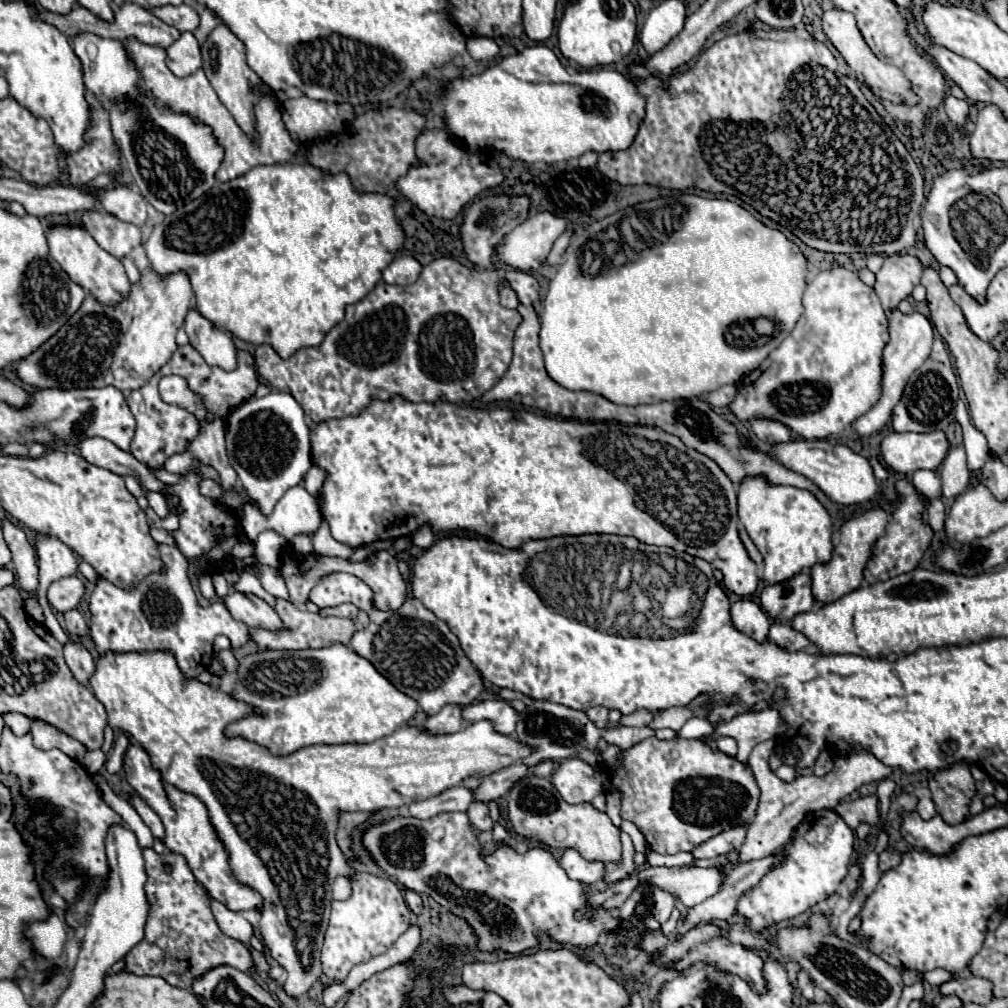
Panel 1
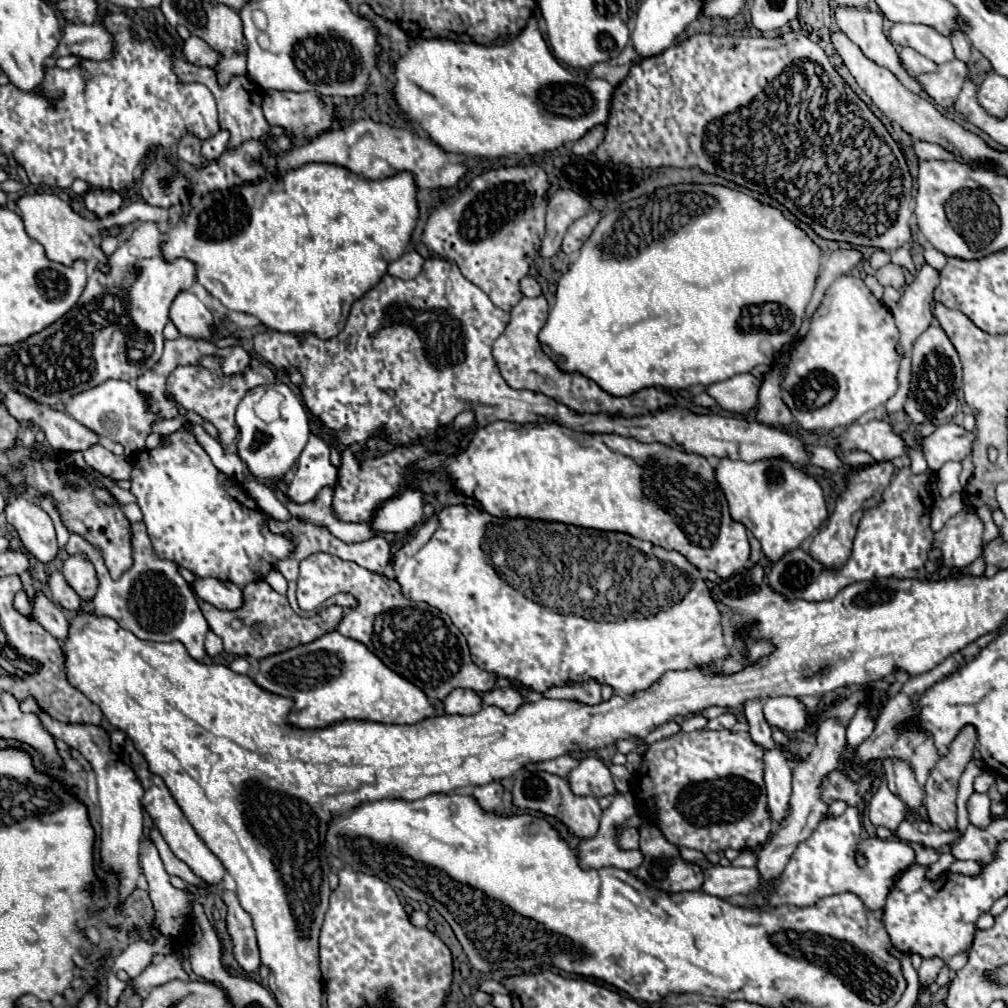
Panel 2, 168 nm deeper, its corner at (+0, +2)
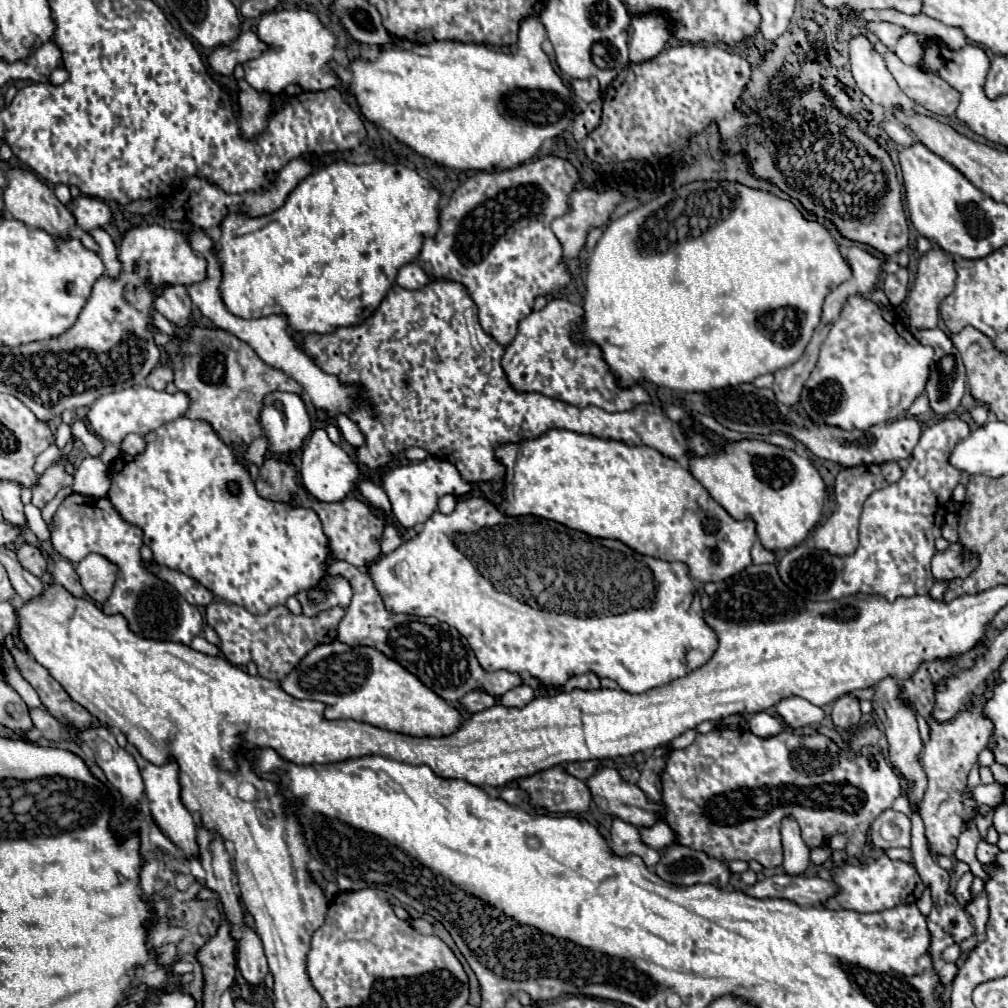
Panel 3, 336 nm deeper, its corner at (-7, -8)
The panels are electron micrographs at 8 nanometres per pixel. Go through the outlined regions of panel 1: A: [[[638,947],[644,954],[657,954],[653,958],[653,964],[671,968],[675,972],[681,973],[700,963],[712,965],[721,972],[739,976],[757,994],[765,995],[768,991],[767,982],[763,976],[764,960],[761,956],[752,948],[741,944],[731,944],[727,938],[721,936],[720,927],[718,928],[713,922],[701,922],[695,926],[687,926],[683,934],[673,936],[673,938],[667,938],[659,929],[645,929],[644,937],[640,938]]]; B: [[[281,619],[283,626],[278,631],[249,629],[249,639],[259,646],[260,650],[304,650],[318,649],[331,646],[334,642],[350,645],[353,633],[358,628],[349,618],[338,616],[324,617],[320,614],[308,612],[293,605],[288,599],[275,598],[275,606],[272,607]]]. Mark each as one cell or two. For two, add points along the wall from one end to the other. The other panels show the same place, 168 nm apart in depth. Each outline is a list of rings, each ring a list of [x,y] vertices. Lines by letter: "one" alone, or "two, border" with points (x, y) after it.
A: one
B: one

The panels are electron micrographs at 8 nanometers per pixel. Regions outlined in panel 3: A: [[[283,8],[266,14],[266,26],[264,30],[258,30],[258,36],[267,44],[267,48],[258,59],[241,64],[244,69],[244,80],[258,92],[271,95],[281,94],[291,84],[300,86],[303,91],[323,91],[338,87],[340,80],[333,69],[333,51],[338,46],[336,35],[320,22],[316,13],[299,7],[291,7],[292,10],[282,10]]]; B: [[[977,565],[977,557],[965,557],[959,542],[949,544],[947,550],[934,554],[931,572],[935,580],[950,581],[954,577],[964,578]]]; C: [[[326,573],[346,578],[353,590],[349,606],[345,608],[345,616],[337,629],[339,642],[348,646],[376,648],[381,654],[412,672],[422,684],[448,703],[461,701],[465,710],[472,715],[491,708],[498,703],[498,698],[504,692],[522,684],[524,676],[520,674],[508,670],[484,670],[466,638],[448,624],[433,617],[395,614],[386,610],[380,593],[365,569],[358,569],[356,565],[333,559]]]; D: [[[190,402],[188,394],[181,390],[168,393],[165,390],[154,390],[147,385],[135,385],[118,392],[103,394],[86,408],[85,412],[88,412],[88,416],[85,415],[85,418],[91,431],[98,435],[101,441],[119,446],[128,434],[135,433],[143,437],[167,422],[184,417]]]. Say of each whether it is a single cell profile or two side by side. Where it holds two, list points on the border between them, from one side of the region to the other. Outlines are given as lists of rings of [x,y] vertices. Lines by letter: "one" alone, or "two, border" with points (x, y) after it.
A: one
B: one
C: two, border (497, 698), (486, 690), (475, 688), (470, 689), (461, 700)
D: one

